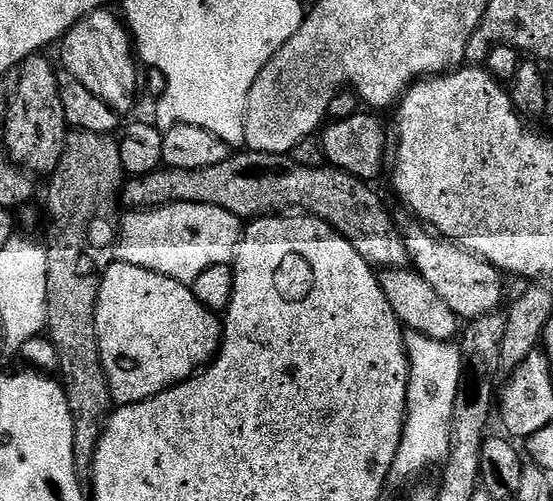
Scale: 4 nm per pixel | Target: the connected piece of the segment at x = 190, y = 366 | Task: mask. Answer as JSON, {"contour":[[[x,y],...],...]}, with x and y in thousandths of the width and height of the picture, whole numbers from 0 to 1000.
{"contour":[[[219,523],[201,527],[181,563],[174,603],[174,667],[208,808],[251,806],[363,745],[401,693],[401,649],[403,641],[360,603],[349,573],[253,531]]]}

